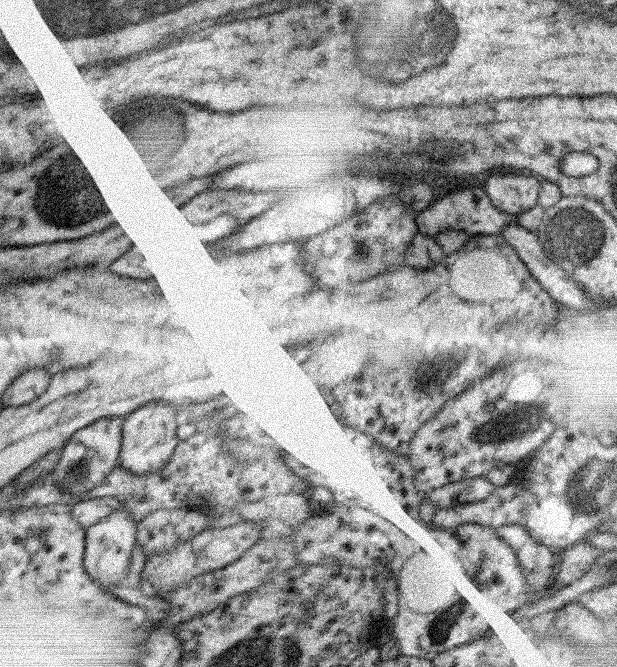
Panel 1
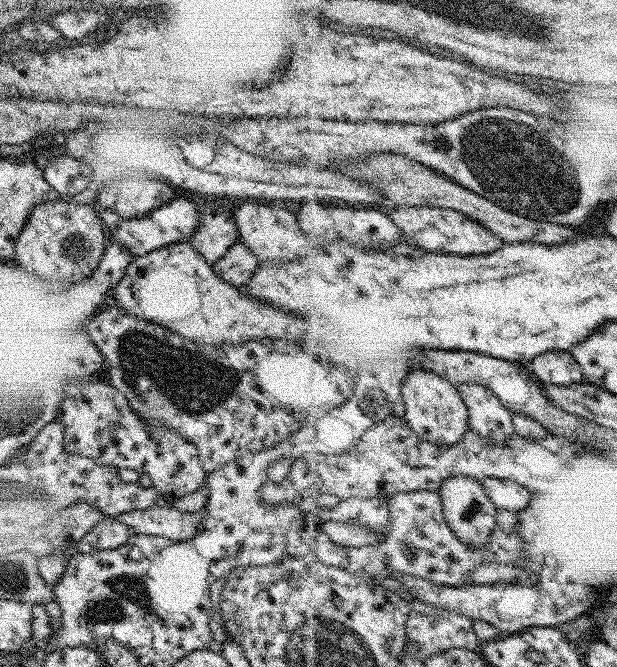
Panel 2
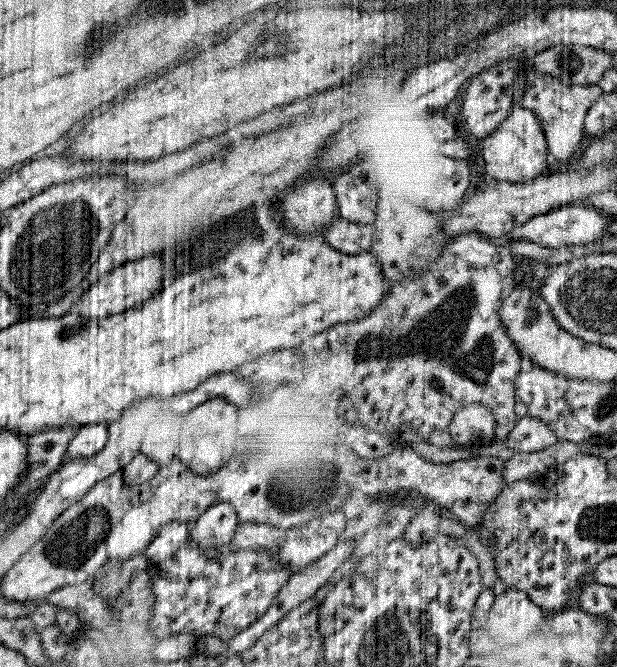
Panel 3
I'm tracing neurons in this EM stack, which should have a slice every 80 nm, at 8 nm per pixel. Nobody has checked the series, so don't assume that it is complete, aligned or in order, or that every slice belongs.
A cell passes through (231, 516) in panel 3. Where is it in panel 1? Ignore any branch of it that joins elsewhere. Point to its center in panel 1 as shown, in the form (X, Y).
(107, 546)

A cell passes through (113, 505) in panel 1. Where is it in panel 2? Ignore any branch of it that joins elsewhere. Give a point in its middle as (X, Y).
(507, 494)

